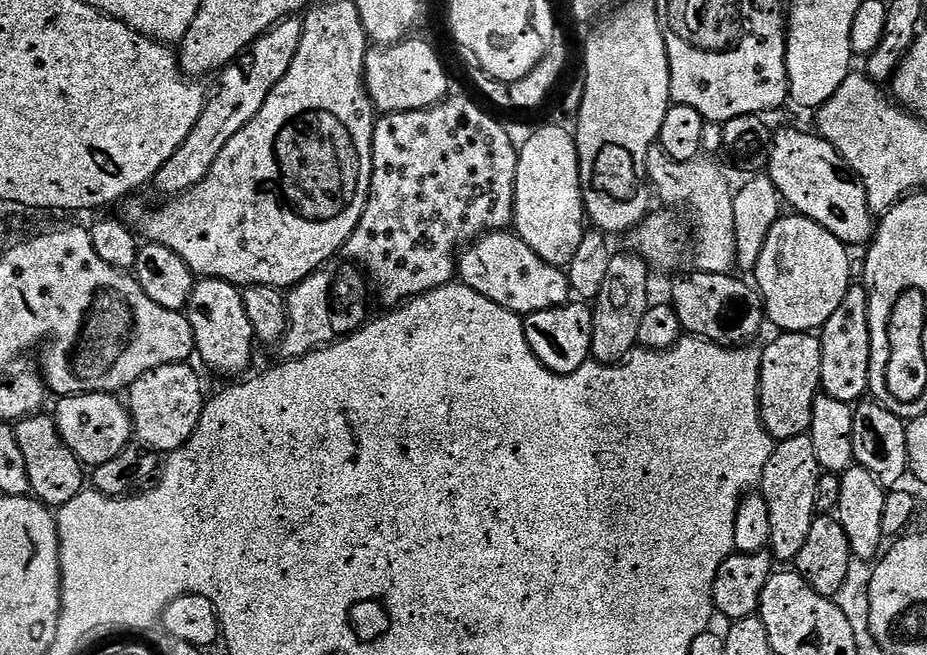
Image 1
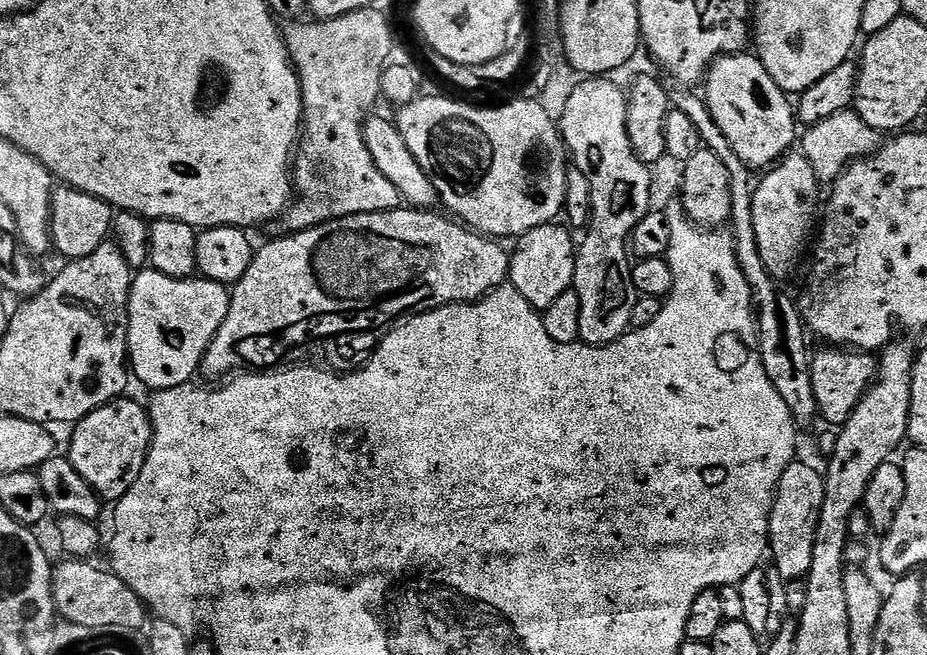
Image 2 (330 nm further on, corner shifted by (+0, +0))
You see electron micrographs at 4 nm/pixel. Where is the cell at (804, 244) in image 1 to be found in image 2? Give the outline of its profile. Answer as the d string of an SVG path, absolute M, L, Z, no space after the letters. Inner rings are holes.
M800 150L789 152L783 160L773 164L761 176L764 177L761 180L759 177L752 199L754 238L758 238L758 251L762 254L762 262L766 262L766 270L770 270L777 282L784 282L799 266L808 239L811 236L813 239L814 229L818 224L818 209L822 204L822 185L814 174L814 166L810 166Z

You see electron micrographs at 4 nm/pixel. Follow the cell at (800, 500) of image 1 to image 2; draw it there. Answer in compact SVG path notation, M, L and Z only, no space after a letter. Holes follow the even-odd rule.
M794 462L782 474L780 485L776 491L776 500L772 503L772 513L768 523L768 542L770 556L776 559L775 571L787 582L807 577L812 559L814 558L814 542L816 541L817 524L820 521L822 502L825 501L825 482L820 470L811 468L808 464Z

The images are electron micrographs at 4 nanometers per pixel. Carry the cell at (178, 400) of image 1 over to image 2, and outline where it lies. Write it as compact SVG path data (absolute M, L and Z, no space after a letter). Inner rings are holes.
M128 399L111 400L106 406L82 418L71 429L72 445L66 449L74 470L86 478L104 502L121 500L126 490L138 482L138 474L142 474L142 466L152 448L152 419L148 417L147 407Z

